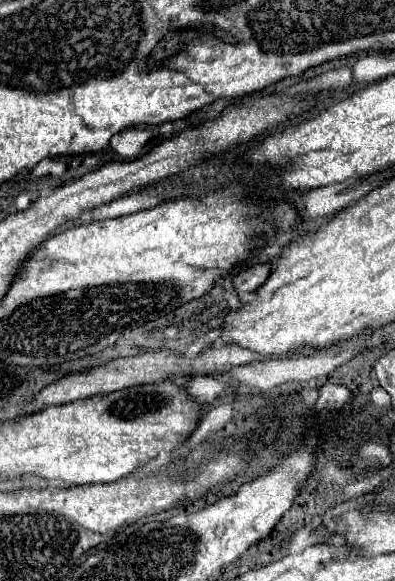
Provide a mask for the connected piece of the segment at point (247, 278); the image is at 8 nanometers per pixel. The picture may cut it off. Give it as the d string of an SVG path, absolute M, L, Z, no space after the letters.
M269 263L247 265L239 275L235 275L233 285L239 293L253 293L267 281L267 277L271 275L271 269L273 267Z

